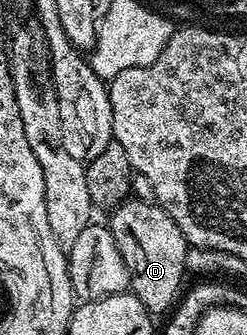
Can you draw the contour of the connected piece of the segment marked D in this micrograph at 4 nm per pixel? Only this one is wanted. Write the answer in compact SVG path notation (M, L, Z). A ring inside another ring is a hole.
M126 199L108 214L107 224L115 235L119 251L127 263L129 289L150 315L168 314L176 306L182 292L181 280L187 277L185 256L189 250L183 231L167 215L167 211L152 200Z

